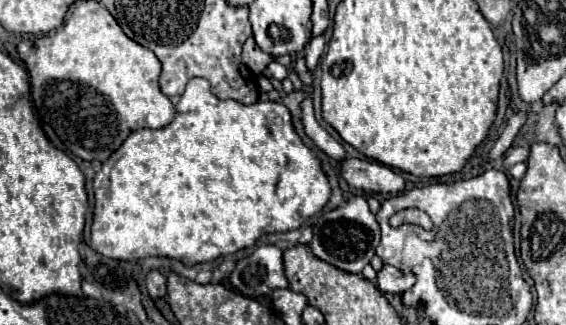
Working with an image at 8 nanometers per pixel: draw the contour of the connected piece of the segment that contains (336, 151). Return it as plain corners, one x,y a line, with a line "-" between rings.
306,98
304,102
302,102
302,122
304,122
304,128
306,128
306,134
314,140
314,144
320,148
320,150
324,150
330,158
334,158
334,160
344,160
346,158
346,150
324,130
324,128
320,128
320,124
316,122
316,118
314,118
314,110
312,110
312,98

